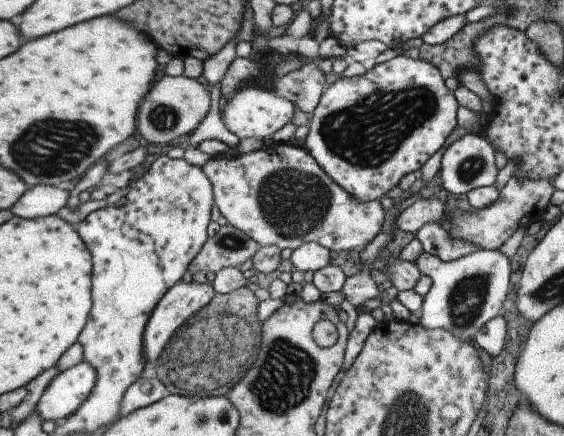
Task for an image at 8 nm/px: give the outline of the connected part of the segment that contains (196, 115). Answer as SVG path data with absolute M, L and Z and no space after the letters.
M164 75L153 83L149 94L141 100L136 116L136 129L148 144L169 145L175 138L193 132L201 124L205 115L209 112L209 89L197 82L195 79L187 78L184 75Z

